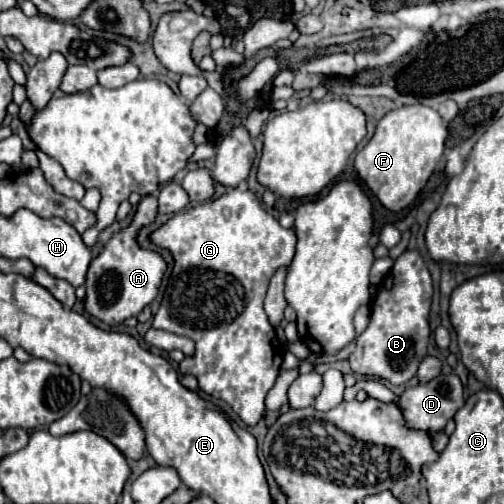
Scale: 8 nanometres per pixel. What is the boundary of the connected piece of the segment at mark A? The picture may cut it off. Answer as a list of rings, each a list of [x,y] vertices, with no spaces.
[[[145,196],[137,212],[131,216],[131,222],[127,228],[115,232],[111,240],[103,246],[101,254],[91,262],[87,272],[87,298],[85,298],[85,310],[99,318],[105,324],[119,324],[125,318],[137,316],[147,304],[151,304],[159,292],[163,274],[167,270],[167,262],[161,254],[153,250],[145,250],[137,242],[137,234],[143,226],[155,224],[157,220],[157,198]]]

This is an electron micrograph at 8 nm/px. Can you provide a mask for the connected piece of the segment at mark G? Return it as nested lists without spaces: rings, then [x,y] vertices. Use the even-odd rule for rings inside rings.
[[[231,188],[215,200],[207,200],[175,214],[167,224],[155,230],[151,238],[157,246],[169,248],[175,256],[163,302],[153,316],[153,328],[189,336],[195,342],[195,356],[187,356],[185,362],[179,364],[181,374],[193,374],[205,394],[225,400],[247,426],[255,426],[265,414],[265,396],[279,376],[284,350],[265,316],[263,300],[275,270],[289,266],[295,256],[295,232],[283,228],[271,214],[267,214],[251,190]]]

